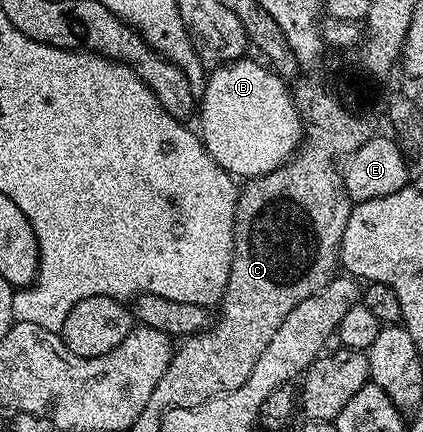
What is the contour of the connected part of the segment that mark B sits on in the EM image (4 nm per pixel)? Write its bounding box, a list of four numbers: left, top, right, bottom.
[200,57,304,181]

